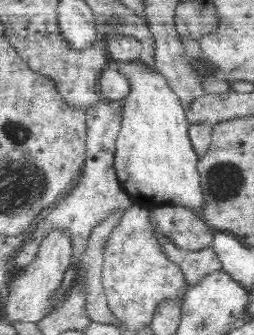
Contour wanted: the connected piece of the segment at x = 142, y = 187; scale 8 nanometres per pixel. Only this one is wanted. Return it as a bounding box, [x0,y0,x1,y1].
[110,58,205,214]

